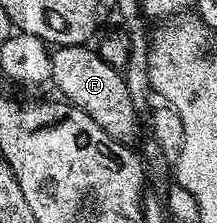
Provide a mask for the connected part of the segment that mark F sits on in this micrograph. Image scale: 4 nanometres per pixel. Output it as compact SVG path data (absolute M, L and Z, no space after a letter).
M62 45L50 53L52 62L51 84L60 88L59 96L69 105L78 107L118 143L135 146L136 136L142 133L142 117L131 102L125 74L119 68L104 62L99 52L88 45Z

